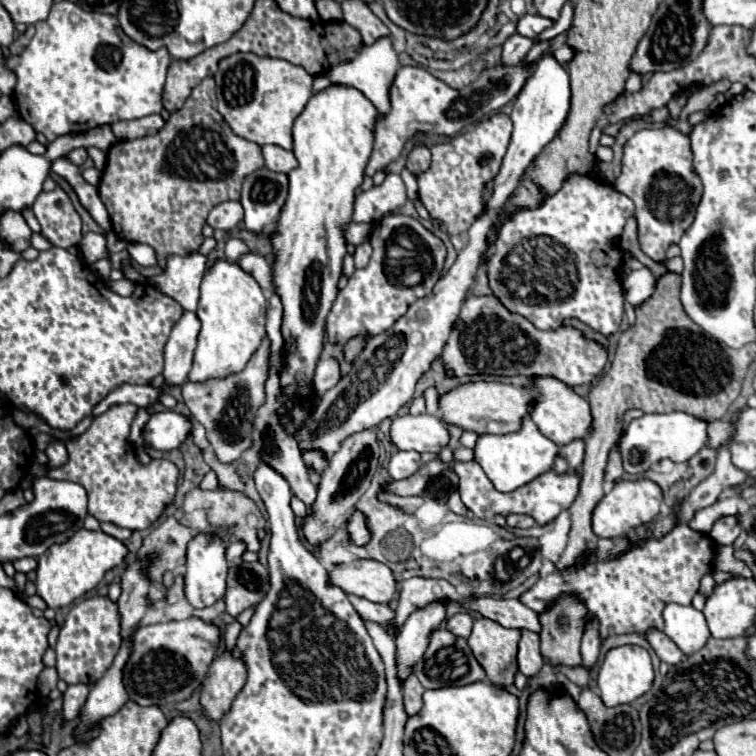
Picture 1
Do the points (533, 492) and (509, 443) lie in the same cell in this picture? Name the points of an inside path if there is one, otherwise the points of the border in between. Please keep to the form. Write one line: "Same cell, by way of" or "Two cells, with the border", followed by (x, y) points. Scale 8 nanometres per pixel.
Two cells, with the border (503, 492), (512, 492), (519, 488), (519, 486), (528, 484), (537, 476), (540, 476), (543, 472), (548, 472), (552, 468)

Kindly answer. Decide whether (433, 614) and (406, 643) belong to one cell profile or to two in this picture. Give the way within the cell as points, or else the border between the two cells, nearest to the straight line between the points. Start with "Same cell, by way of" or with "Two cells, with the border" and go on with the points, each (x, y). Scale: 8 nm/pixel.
Same cell, by way of (418, 630)

